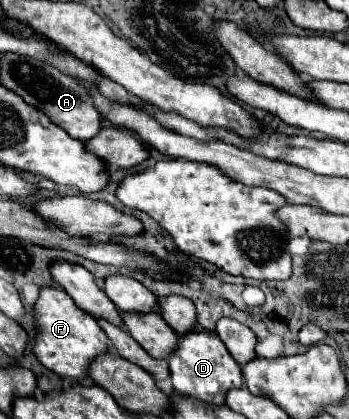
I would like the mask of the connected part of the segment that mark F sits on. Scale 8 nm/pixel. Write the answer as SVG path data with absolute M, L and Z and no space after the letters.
M45 287L39 293L39 299L35 303L37 311L37 343L33 347L37 359L69 383L83 383L89 377L89 363L95 361L101 353L109 353L109 339L105 331L99 327L97 319L85 313L75 305L75 301L57 287Z

